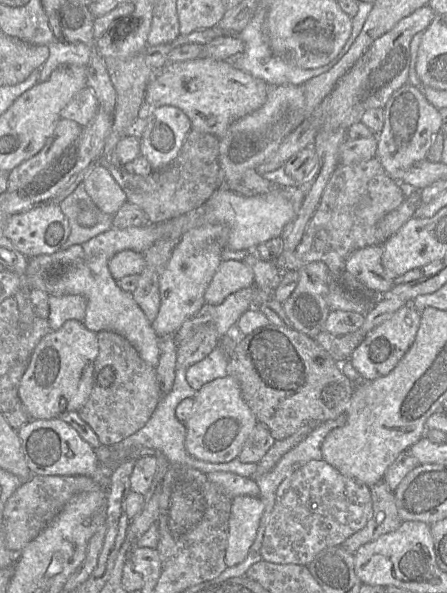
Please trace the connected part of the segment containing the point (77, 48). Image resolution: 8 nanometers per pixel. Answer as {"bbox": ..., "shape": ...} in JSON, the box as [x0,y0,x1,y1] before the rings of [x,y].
{"bbox":[38,39,91,82],"shape":[[[57,39],[49,45],[49,56],[41,66],[38,82],[48,80],[51,73],[66,64],[87,66],[90,60],[91,48],[83,43],[64,43]]]}

